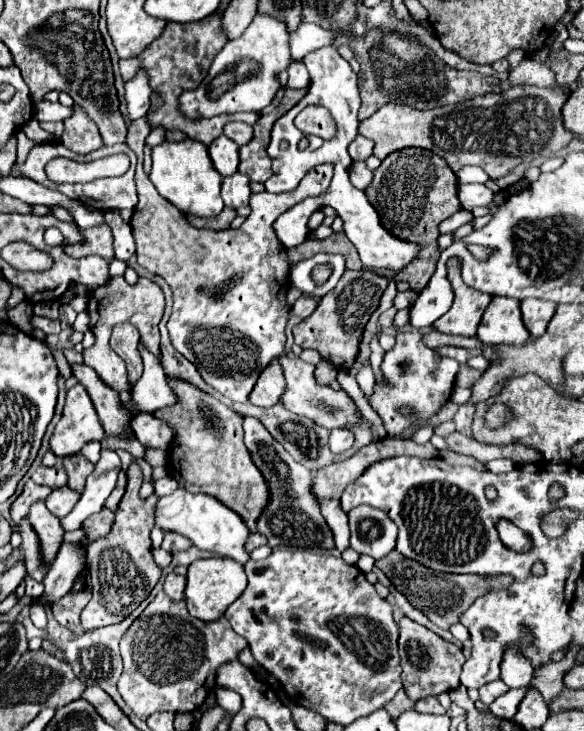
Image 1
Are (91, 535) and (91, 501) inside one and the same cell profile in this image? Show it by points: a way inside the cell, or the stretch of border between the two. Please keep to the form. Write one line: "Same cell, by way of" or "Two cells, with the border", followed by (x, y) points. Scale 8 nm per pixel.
Two cells, with the border (81, 529), (82, 524), (84, 523), (84, 520), (86, 520), (86, 518), (89, 518), (92, 514), (100, 512), (104, 507)

